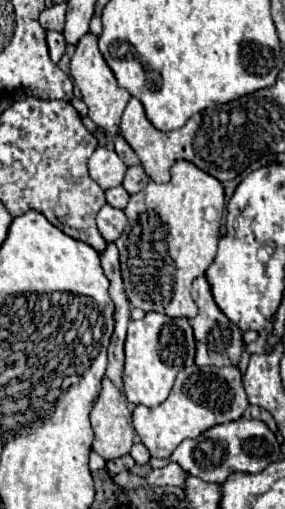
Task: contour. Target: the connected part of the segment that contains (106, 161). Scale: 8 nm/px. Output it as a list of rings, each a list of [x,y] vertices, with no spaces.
[[[97,149],[89,159],[89,175],[101,189],[121,185],[127,167],[113,149]]]

